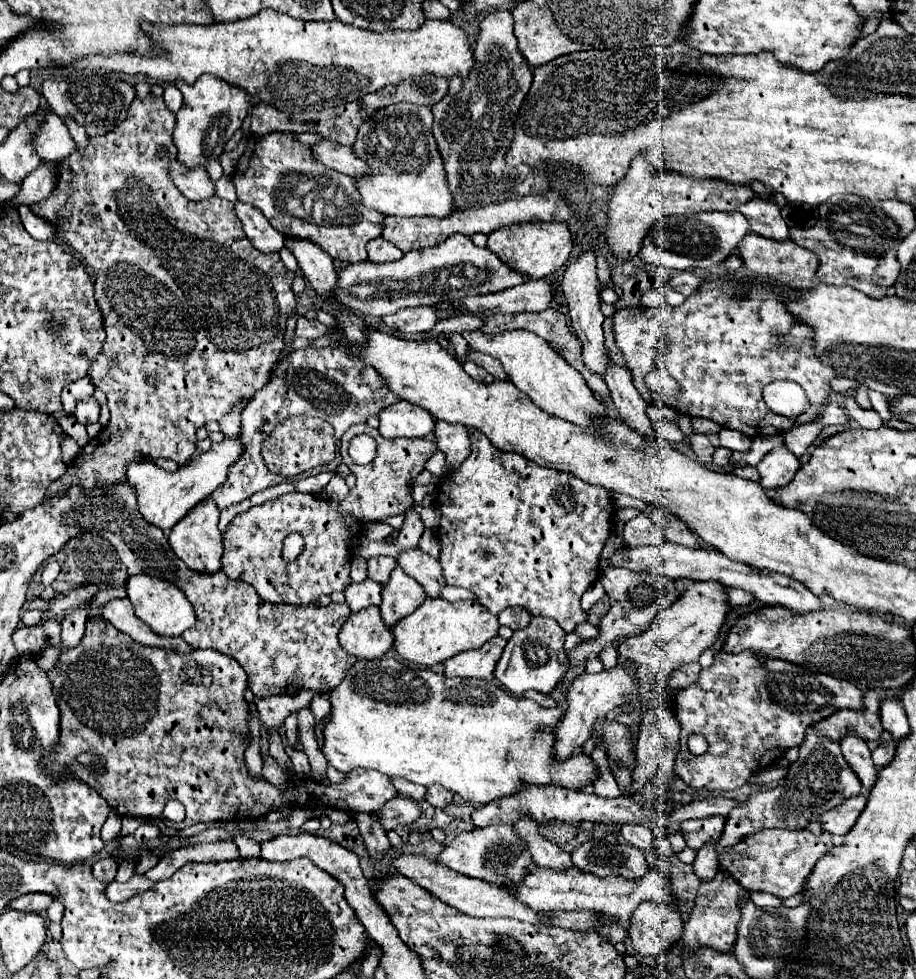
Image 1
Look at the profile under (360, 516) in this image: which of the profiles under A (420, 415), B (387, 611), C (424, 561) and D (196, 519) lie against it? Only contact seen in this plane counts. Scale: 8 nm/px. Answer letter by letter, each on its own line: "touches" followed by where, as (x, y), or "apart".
A: touches (398, 437)
B: apart
C: apart
D: touches (222, 552)

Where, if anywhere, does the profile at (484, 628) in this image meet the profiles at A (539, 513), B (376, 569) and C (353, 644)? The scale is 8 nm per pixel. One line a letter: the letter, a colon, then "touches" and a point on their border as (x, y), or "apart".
A: touches (486, 608)
B: apart
C: touches (393, 636)

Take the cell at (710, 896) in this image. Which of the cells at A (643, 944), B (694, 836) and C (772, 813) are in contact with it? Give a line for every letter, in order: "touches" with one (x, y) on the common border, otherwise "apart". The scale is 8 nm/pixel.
A: touches (683, 929)
B: apart
C: apart

